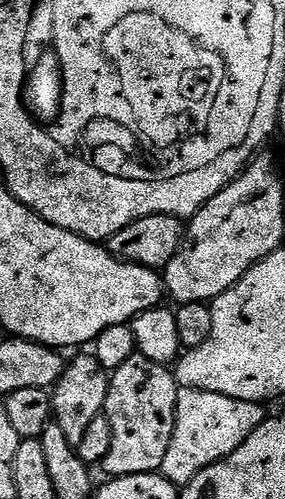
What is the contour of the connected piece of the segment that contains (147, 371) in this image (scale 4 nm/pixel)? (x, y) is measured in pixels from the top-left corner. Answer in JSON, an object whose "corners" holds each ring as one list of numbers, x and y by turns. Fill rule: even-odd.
{"corners":[[139,352,130,356,122,368,111,371,106,392,104,412,114,428,114,444,106,452,102,469,112,478,125,478,135,474,154,474,159,471,170,440,174,436,176,405,180,395,175,373]]}

